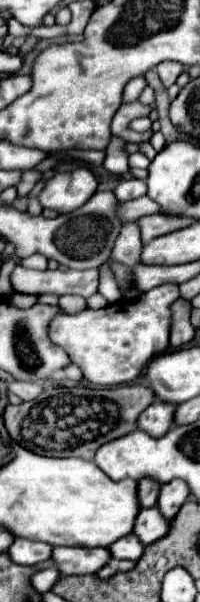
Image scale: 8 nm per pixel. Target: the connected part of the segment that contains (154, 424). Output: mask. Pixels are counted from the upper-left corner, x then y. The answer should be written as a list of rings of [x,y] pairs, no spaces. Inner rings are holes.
[[[154,401],[140,417],[138,417],[138,429],[146,431],[150,437],[160,437],[172,427],[172,411],[176,411],[176,405],[168,405],[162,401]]]

